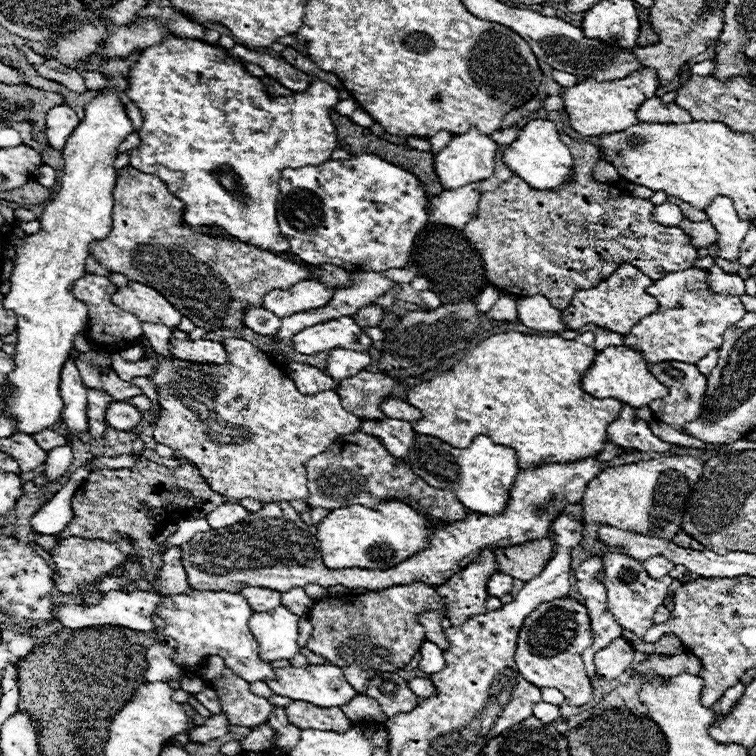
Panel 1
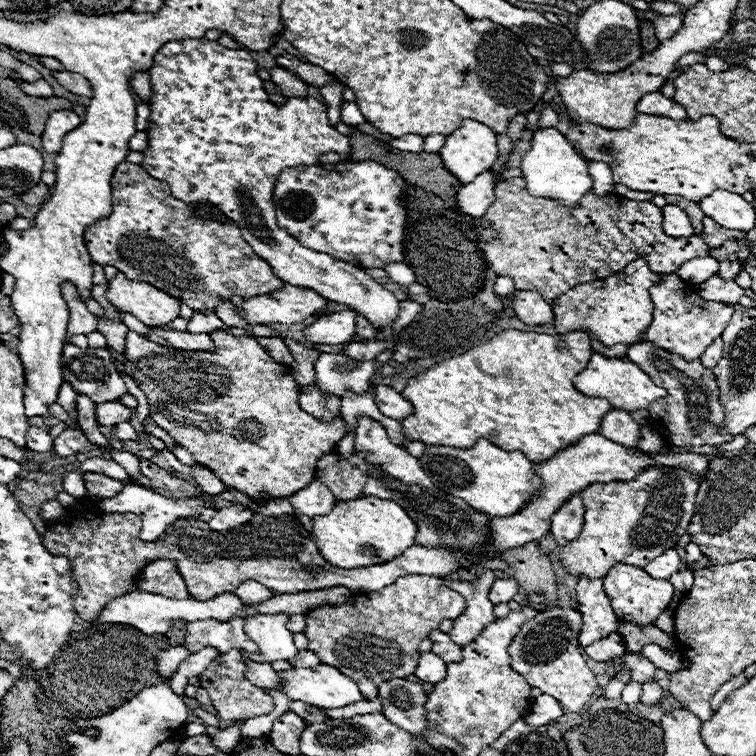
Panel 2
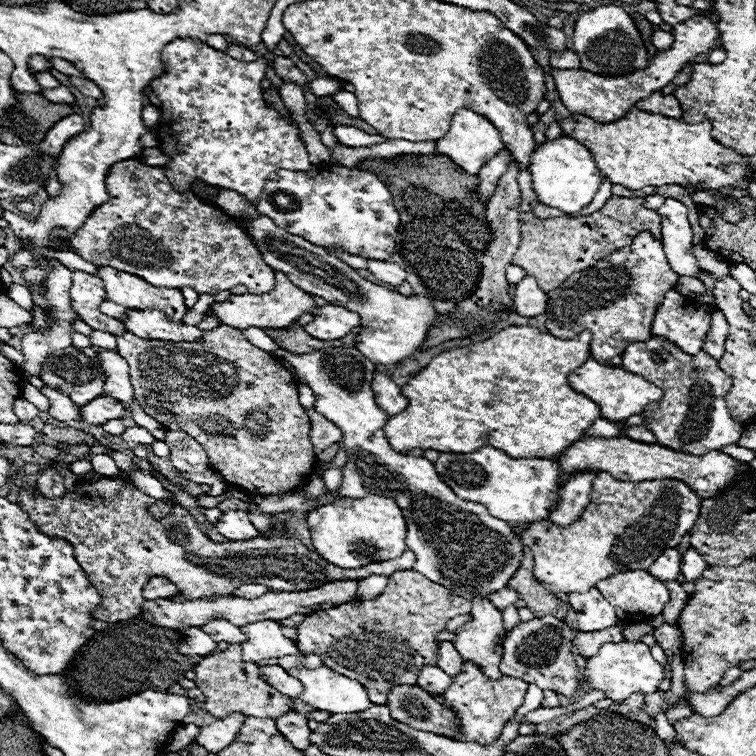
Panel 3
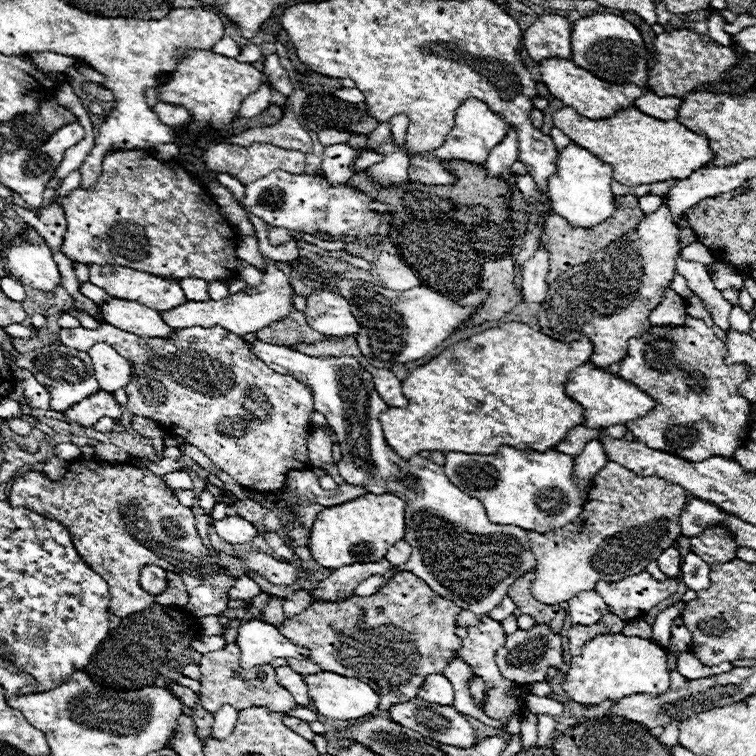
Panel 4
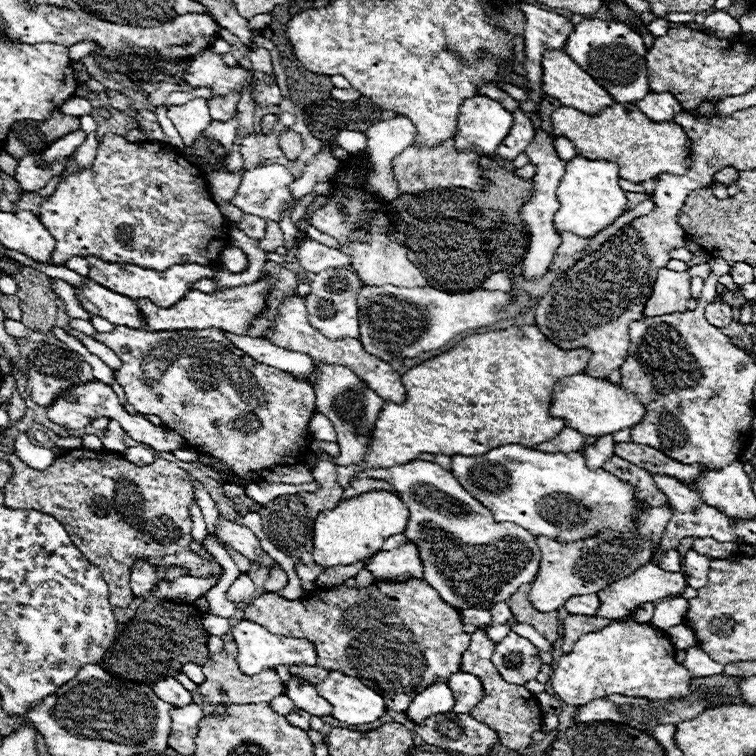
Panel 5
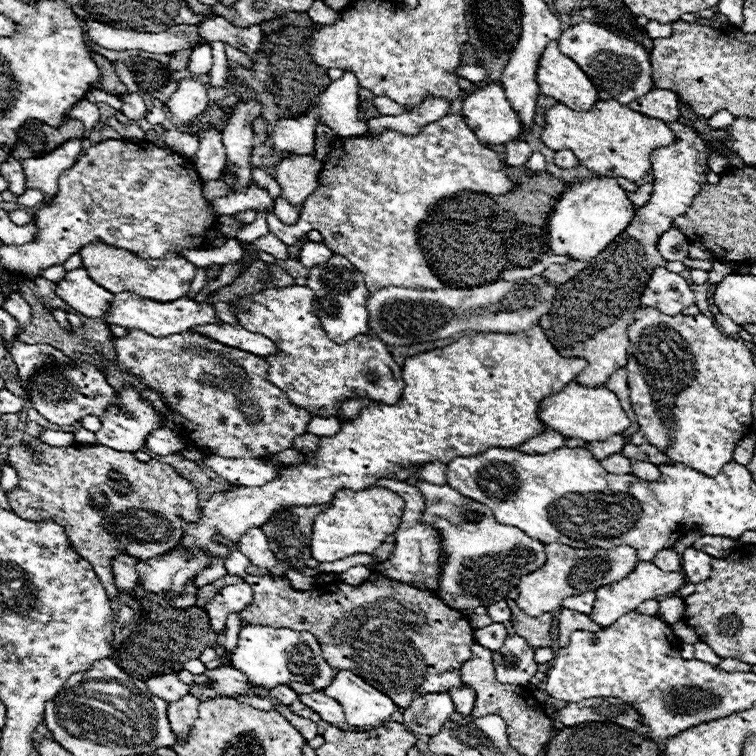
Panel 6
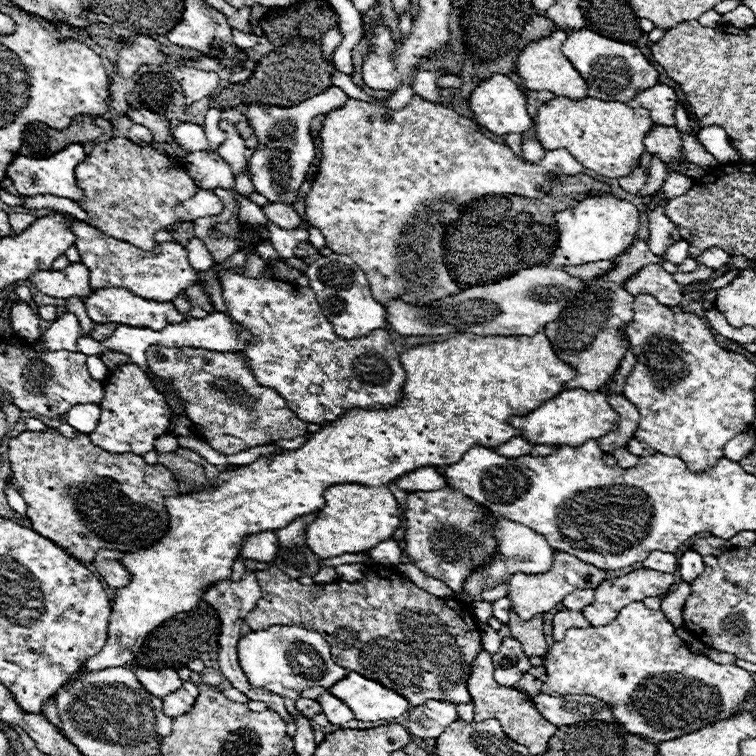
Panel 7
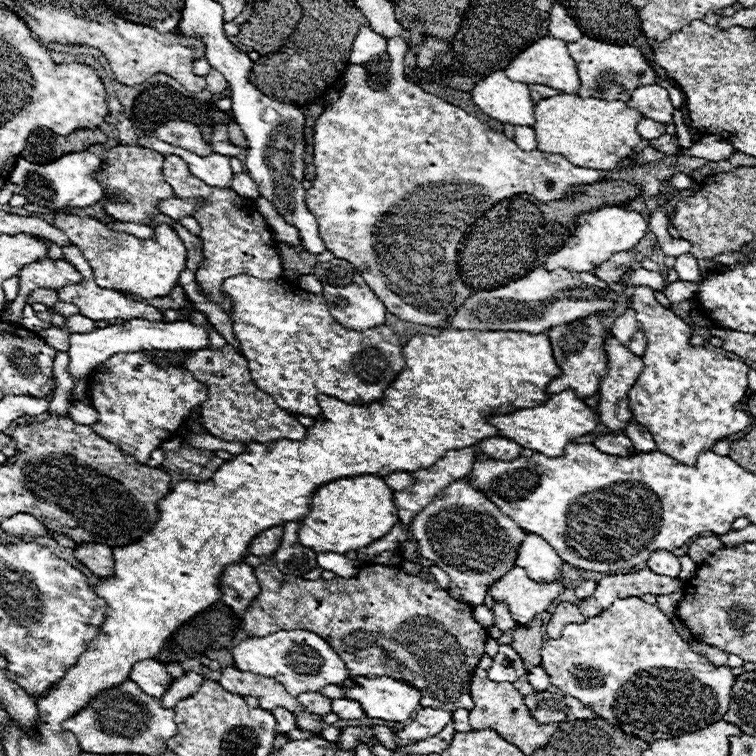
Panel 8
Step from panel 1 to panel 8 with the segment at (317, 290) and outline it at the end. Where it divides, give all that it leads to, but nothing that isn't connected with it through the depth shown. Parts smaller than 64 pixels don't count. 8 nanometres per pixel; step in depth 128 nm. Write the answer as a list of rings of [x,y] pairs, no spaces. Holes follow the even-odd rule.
[[[74,244],[62,248],[62,258],[64,258],[66,262],[70,262],[74,268],[78,268],[78,272],[82,274],[82,282],[80,282],[80,284],[70,284],[70,286],[60,288],[60,290],[58,290],[58,300],[70,302],[70,304],[78,306],[78,310],[80,310],[82,316],[88,316],[88,318],[92,318],[92,320],[112,320],[112,318],[120,318],[120,320],[134,320],[134,318],[160,320],[160,318],[162,318],[160,310],[156,310],[156,308],[152,308],[152,306],[146,306],[146,304],[142,304],[142,302],[130,300],[130,298],[126,298],[124,294],[120,294],[120,292],[116,292],[116,290],[108,290],[108,288],[96,286],[94,276],[92,276],[92,270],[90,270],[90,264],[86,262],[86,258],[82,256],[82,252],[80,252]]]

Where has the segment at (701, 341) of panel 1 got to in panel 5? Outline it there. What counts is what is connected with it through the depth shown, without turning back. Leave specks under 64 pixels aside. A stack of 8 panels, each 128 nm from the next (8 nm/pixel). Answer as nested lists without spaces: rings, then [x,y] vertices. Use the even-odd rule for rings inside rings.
[[[660,268],[652,294],[650,294],[648,302],[644,304],[644,314],[662,316],[662,314],[684,312],[690,298],[692,298],[690,274]]]

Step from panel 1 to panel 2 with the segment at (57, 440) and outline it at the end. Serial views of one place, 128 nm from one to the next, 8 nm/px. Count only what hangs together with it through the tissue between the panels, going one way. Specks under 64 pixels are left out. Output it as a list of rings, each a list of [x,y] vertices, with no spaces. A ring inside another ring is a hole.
[[[30,426],[26,430],[26,448],[28,450],[34,450],[34,452],[48,452],[53,447],[53,439],[50,438],[48,432],[36,428],[36,426]]]

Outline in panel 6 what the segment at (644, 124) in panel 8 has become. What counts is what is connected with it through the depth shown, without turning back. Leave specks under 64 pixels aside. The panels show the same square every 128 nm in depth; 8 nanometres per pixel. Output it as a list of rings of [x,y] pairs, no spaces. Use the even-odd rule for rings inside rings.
[[[672,122],[670,130],[676,136],[674,142],[650,154],[654,172],[654,192],[650,200],[636,212],[624,234],[594,258],[592,268],[580,272],[558,288],[552,312],[540,318],[540,326],[560,356],[584,358],[588,362],[586,370],[576,376],[576,382],[582,386],[604,386],[612,372],[626,366],[630,346],[628,326],[634,320],[634,308],[640,306],[640,296],[652,268],[666,266],[656,242],[660,234],[672,226],[674,216],[680,216],[700,192],[702,184],[706,184],[706,172],[710,170],[708,144],[686,124]]]

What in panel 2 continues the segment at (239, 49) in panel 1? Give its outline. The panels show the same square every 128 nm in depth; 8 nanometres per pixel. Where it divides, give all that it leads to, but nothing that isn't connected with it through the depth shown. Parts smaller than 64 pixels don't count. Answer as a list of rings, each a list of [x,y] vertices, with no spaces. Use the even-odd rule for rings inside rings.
[[[276,66],[270,70],[270,76],[272,76],[272,82],[282,90],[282,94],[286,98],[300,98],[300,96],[306,96],[306,88],[308,84],[306,82],[300,82],[300,78],[296,78],[294,74],[288,74],[284,68]]]

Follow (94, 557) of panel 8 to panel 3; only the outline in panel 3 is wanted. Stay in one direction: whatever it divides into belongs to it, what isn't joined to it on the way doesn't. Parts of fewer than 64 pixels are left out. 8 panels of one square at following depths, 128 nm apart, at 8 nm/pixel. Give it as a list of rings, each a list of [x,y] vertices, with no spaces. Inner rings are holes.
[[[152,576],[148,580],[148,584],[144,586],[144,598],[148,598],[148,600],[156,600],[156,598],[164,598],[164,596],[172,598],[176,594],[180,594],[178,588],[164,576]]]

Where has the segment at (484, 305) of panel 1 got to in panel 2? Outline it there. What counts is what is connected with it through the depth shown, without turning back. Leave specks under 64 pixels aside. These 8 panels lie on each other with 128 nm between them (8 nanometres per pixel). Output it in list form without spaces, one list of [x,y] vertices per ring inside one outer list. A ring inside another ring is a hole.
[[[500,276],[500,278],[498,278],[498,282],[494,284],[494,292],[496,292],[498,296],[512,294],[514,290],[516,290],[516,286],[514,286],[514,282],[512,282],[512,278],[510,278],[510,276]]]

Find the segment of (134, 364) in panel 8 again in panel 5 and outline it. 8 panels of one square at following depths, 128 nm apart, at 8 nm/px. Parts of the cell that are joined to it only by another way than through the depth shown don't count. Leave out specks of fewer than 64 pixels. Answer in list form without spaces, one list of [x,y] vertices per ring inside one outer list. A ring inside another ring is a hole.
[[[110,422],[108,428],[104,430],[104,438],[102,438],[102,444],[106,450],[110,452],[124,452],[126,450],[126,444],[124,444],[124,436],[126,432],[122,430],[122,426],[118,422]]]

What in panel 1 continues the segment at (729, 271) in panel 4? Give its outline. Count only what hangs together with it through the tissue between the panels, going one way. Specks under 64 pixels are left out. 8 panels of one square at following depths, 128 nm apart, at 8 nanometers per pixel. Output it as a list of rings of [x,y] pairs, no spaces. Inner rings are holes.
[[[560,132],[560,140],[572,152],[576,184],[566,186],[562,190],[540,192],[540,190],[530,190],[530,186],[524,180],[512,176],[508,182],[500,184],[494,192],[486,192],[482,196],[476,220],[464,226],[462,232],[468,238],[468,242],[474,246],[474,250],[480,254],[482,268],[486,272],[488,282],[484,282],[484,288],[496,286],[498,290],[514,294],[516,298],[542,294],[548,298],[548,302],[554,308],[564,310],[576,290],[592,288],[600,284],[610,274],[614,274],[622,264],[630,262],[632,266],[638,266],[652,280],[668,272],[690,268],[694,264],[698,256],[698,248],[692,244],[692,238],[684,234],[680,228],[668,228],[656,224],[656,220],[652,220],[654,204],[650,200],[632,198],[620,188],[614,188],[612,184],[594,182],[592,168],[602,156],[596,146],[580,144],[564,132]]]

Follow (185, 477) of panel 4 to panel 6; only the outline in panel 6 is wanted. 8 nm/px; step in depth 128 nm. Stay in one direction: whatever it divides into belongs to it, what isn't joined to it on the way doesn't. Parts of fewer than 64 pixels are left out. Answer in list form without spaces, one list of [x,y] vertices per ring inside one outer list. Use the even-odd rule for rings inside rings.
[[[236,548],[224,562],[226,572],[230,576],[240,576],[254,590],[252,606],[240,612],[240,618],[254,626],[270,626],[270,628],[290,628],[290,630],[308,630],[312,632],[322,646],[324,660],[332,668],[348,668],[356,672],[360,678],[380,688],[386,696],[392,696],[400,708],[408,708],[412,698],[424,692],[440,694],[450,692],[452,688],[460,688],[460,668],[472,656],[470,646],[474,644],[474,628],[468,618],[450,606],[446,606],[432,590],[420,590],[404,582],[396,582],[386,578],[380,572],[372,572],[370,578],[360,586],[348,586],[344,582],[316,586],[308,592],[294,590],[286,578],[286,574],[268,574],[268,576],[250,576],[246,572],[248,558]]]

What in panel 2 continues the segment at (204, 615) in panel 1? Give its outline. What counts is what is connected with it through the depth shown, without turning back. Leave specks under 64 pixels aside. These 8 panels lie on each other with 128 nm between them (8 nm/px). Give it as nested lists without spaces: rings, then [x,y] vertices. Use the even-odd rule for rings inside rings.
[[[234,616],[228,622],[218,622],[218,620],[192,622],[186,626],[184,646],[190,650],[190,654],[194,654],[206,646],[214,646],[220,652],[228,652],[230,648],[256,652],[258,646],[246,636],[244,622],[246,620],[238,618],[238,616]],[[242,658],[248,664],[248,680],[252,680],[252,684],[260,686],[260,688],[270,688],[270,690],[280,690],[280,682],[282,678],[278,676],[276,670],[272,670],[270,664],[256,664],[248,658]]]

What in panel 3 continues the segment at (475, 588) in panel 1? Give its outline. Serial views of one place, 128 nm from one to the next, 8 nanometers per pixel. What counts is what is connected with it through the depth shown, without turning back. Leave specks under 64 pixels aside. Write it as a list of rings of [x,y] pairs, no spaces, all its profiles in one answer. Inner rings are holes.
[[[476,596],[476,600],[472,600],[472,618],[472,622],[466,622],[456,630],[454,648],[464,660],[482,668],[492,680],[500,680],[500,634],[504,634],[502,614],[496,612],[488,598]]]

